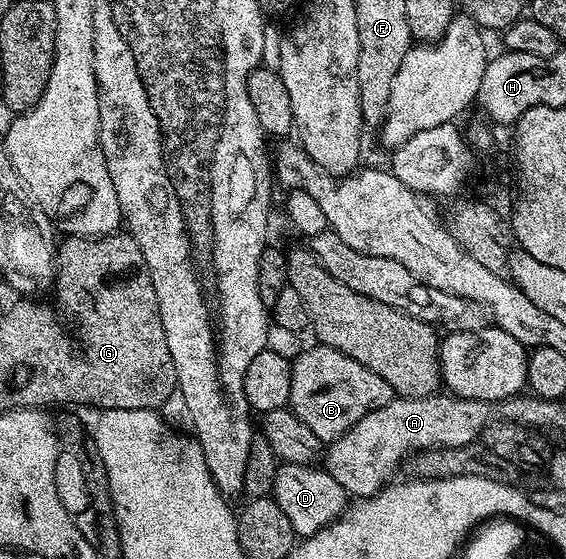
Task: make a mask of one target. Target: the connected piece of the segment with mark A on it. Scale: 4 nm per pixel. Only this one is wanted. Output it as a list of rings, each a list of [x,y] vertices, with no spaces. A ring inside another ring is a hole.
[[[449,392],[429,394],[423,398],[395,396],[391,402],[364,416],[364,420],[360,420],[344,436],[325,447],[324,469],[346,490],[347,495],[358,500],[373,498],[386,489],[398,465],[413,450],[429,452],[435,448],[467,446],[470,442],[479,441],[491,417],[490,410],[487,403],[456,398]]]

